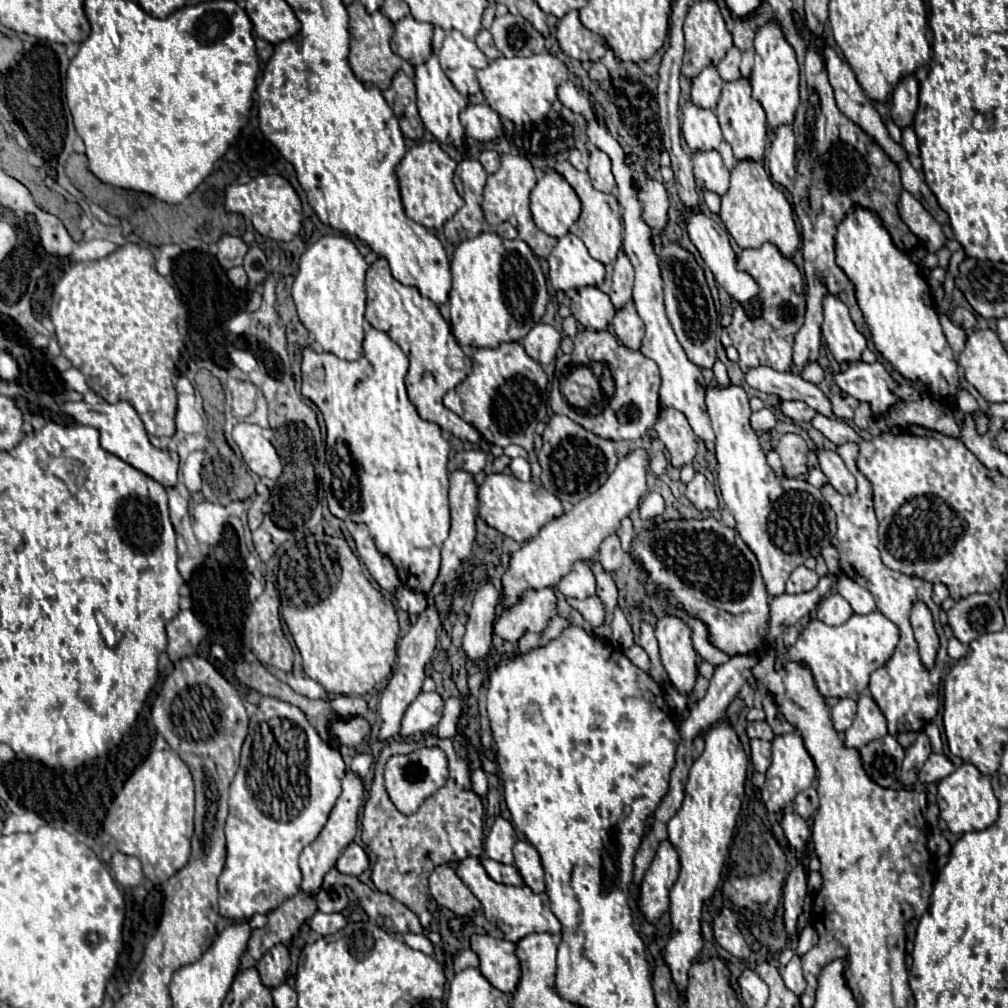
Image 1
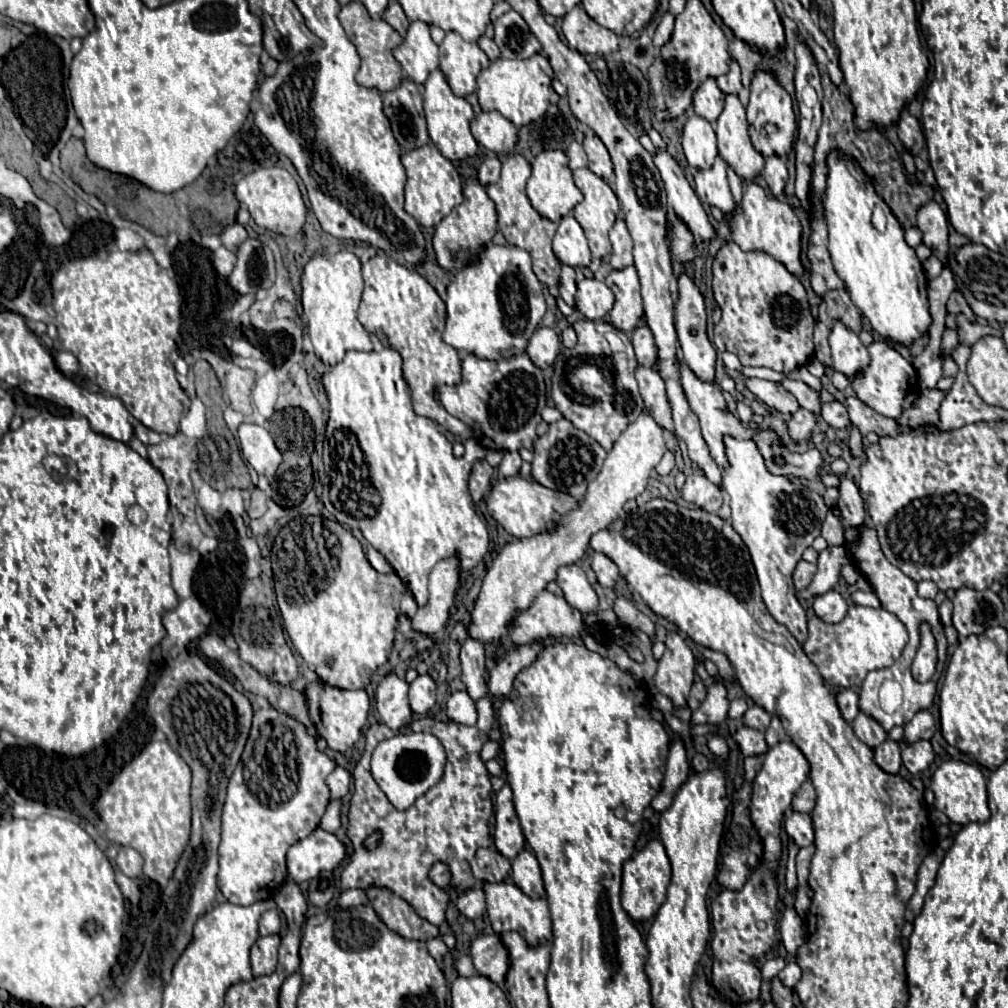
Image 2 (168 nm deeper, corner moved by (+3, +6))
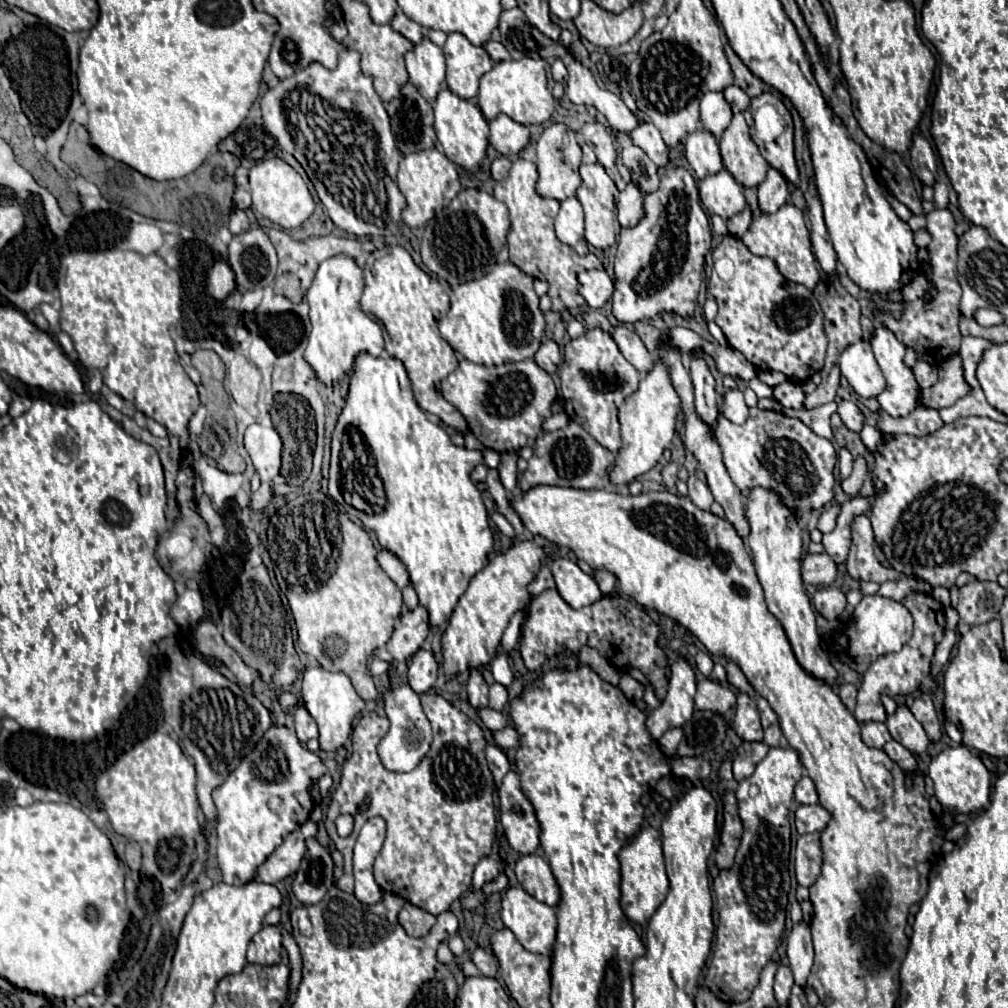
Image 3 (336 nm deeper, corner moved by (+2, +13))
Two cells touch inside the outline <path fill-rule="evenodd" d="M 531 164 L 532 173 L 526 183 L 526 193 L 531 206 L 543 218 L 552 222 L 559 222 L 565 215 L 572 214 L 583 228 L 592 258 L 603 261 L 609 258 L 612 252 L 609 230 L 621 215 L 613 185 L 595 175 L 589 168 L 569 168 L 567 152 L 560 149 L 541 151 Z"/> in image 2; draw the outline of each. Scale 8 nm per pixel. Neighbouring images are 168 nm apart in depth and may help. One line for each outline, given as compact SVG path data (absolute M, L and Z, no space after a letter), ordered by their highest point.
M560 149L543 150L538 153L531 164L532 173L526 183L526 193L531 206L543 218L552 222L559 222L565 215L572 214L573 208L581 202L584 196L573 179L572 169L568 165L567 152Z
M589 168L574 169L572 174L575 184L583 192L584 196L581 202L573 208L572 215L583 228L592 258L605 261L612 252L609 230L614 227L615 221L621 215L620 204L615 196L613 185L595 175Z

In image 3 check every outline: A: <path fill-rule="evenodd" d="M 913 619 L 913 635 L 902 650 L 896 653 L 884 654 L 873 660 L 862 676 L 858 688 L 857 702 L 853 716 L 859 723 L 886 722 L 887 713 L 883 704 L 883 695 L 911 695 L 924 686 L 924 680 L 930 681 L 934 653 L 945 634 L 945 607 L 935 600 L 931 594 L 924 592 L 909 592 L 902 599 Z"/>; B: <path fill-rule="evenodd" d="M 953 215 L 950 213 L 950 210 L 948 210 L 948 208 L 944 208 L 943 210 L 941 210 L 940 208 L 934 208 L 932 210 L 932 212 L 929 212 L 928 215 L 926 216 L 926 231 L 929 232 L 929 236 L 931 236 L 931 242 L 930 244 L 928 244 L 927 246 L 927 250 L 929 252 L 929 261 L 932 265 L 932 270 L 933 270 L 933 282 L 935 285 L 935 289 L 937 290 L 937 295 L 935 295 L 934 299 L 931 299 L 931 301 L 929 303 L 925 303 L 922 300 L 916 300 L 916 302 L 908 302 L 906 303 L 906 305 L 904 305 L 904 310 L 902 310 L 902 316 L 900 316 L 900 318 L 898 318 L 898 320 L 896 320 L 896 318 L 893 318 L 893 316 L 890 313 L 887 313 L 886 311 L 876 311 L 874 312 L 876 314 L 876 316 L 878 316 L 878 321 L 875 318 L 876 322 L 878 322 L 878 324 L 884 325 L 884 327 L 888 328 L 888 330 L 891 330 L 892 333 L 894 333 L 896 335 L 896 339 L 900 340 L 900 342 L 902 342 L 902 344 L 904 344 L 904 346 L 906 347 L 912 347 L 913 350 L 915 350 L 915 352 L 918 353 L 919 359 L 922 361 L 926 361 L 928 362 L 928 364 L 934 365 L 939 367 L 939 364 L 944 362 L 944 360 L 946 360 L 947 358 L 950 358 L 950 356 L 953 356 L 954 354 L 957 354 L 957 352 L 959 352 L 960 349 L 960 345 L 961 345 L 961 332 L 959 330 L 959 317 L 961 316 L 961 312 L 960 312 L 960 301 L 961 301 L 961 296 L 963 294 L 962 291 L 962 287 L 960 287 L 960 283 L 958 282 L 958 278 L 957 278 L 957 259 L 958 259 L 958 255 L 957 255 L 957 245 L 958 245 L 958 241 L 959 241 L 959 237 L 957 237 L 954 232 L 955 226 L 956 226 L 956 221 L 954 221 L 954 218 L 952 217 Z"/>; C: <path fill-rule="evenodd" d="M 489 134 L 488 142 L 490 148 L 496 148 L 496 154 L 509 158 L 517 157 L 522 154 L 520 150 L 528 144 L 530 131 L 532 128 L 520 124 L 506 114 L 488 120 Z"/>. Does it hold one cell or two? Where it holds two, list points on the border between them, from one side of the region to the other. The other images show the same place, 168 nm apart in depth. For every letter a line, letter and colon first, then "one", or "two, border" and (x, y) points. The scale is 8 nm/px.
A: one
B: one
C: one

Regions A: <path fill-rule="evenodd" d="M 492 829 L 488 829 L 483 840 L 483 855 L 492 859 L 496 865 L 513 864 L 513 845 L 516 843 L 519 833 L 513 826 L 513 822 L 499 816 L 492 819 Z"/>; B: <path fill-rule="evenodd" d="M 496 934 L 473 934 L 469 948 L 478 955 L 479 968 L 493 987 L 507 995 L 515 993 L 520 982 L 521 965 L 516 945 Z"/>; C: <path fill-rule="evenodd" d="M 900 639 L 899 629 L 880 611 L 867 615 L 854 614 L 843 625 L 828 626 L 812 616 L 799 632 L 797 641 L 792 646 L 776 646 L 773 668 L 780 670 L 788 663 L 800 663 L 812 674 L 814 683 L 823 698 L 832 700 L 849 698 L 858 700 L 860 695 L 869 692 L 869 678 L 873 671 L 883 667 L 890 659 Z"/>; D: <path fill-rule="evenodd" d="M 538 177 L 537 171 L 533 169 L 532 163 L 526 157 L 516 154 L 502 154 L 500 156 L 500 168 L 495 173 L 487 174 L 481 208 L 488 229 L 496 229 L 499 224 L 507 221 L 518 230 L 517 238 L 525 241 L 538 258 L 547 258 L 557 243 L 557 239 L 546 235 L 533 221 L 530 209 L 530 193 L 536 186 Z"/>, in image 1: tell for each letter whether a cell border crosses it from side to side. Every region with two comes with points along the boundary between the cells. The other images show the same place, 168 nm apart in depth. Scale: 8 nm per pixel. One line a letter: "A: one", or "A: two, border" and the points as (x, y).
A: one
B: one
C: one
D: one

